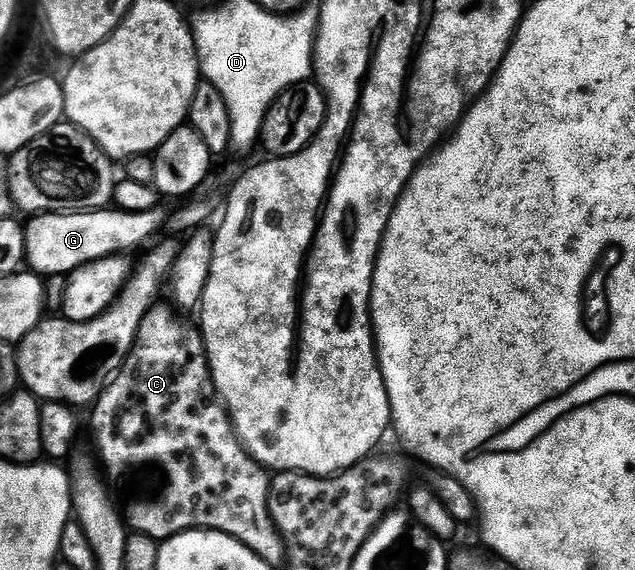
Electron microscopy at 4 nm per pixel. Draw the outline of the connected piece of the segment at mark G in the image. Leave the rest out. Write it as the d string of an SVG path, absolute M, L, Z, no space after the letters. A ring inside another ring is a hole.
M114 207L97 210L40 213L25 222L26 261L39 275L68 275L100 258L129 252L148 240L162 221L161 212L128 213ZM30 221L30 222L29 222Z

